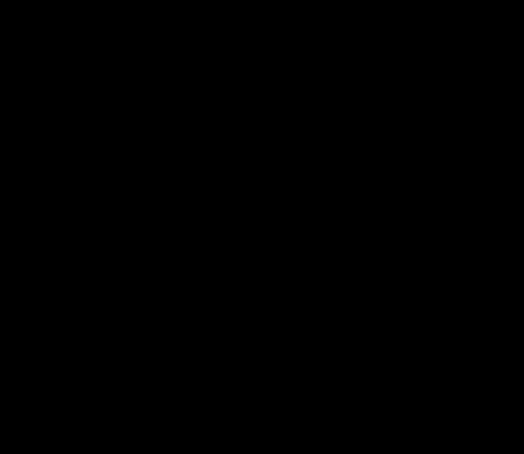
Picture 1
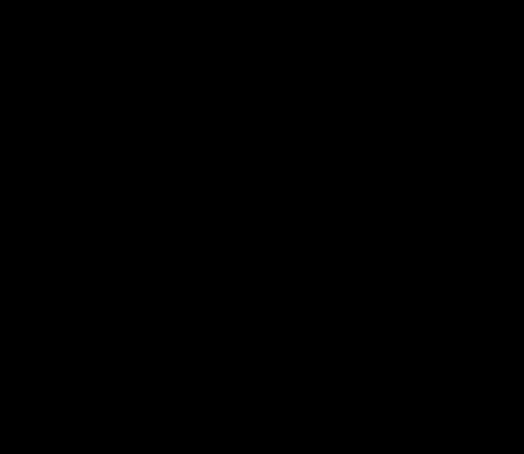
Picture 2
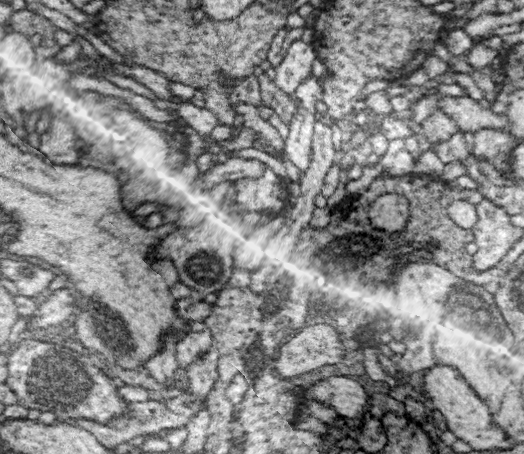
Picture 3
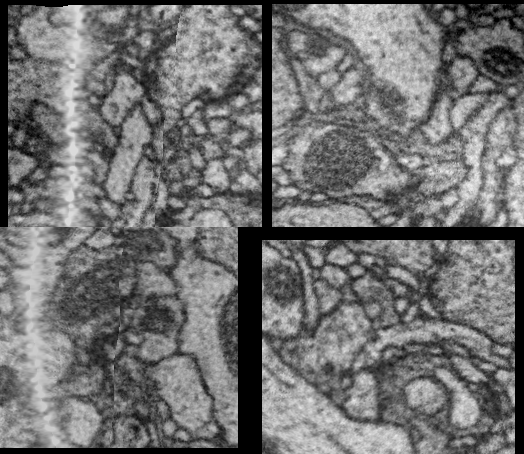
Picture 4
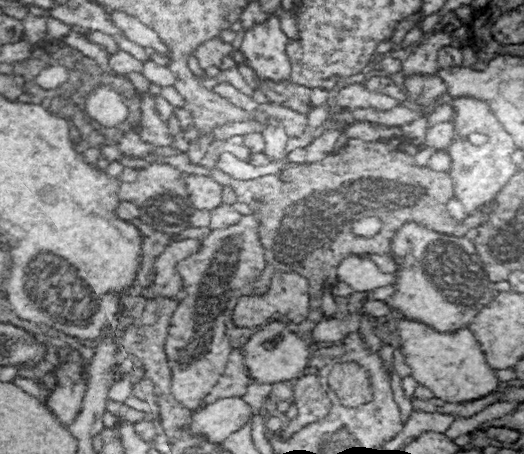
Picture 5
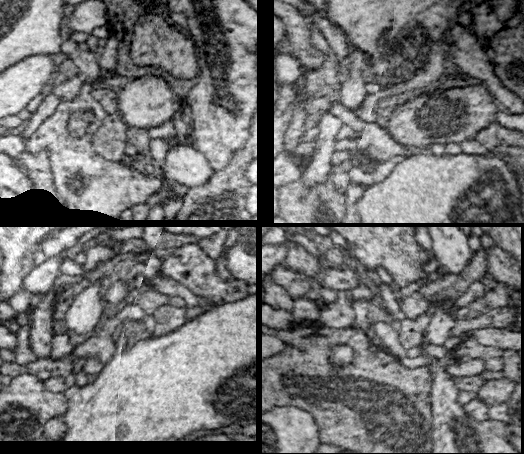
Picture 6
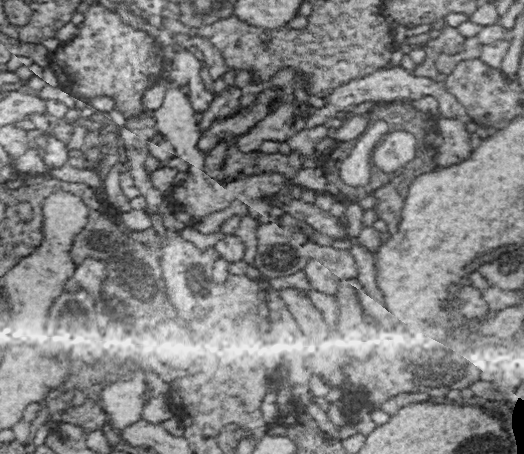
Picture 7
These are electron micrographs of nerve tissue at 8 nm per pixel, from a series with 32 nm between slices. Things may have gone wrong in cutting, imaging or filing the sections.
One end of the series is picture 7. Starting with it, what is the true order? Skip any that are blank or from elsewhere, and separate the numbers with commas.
7, 4, 3, 6, 5

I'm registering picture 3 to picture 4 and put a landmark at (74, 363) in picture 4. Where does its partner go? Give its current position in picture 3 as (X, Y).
(334, 348)

